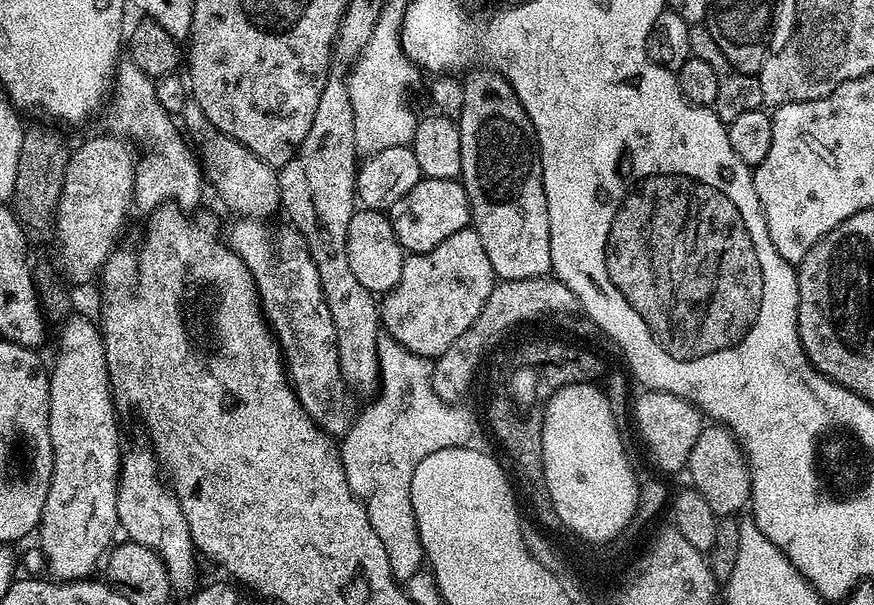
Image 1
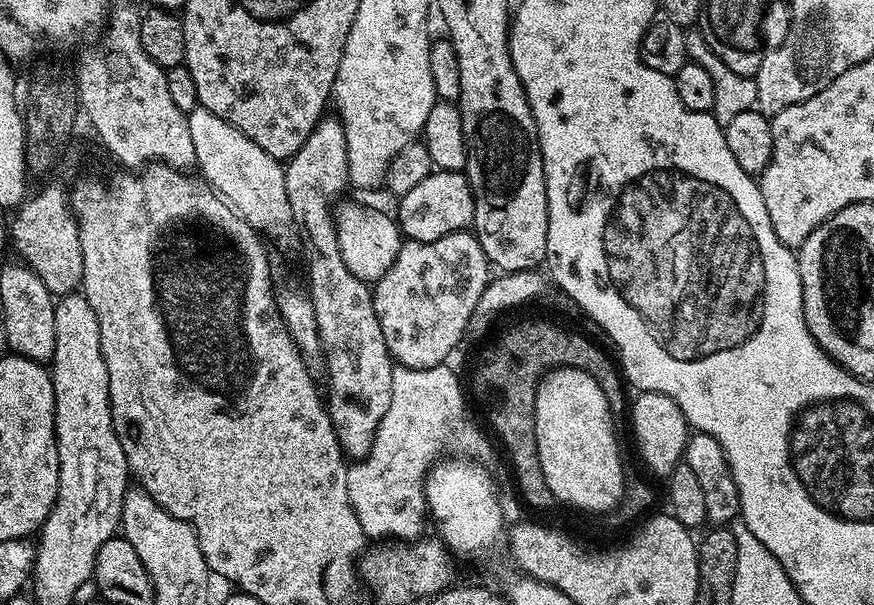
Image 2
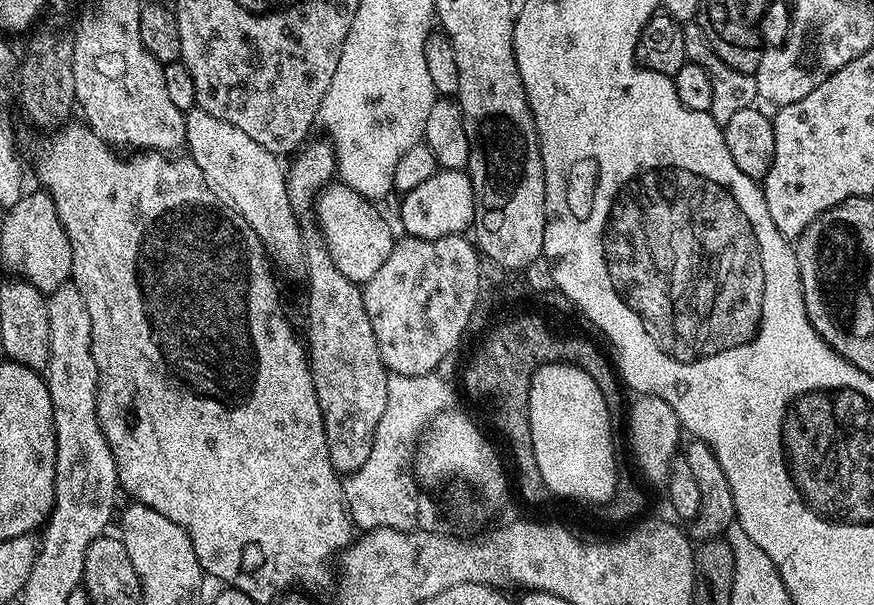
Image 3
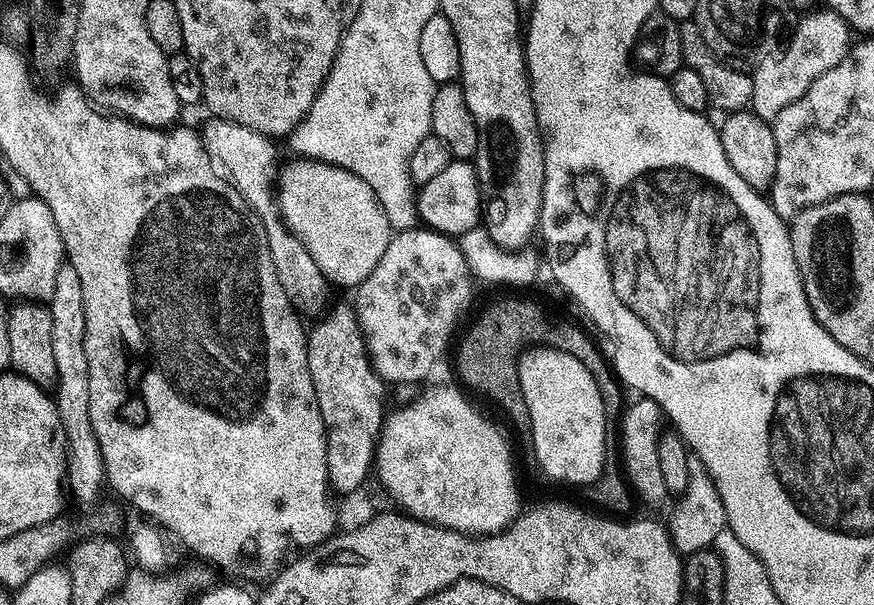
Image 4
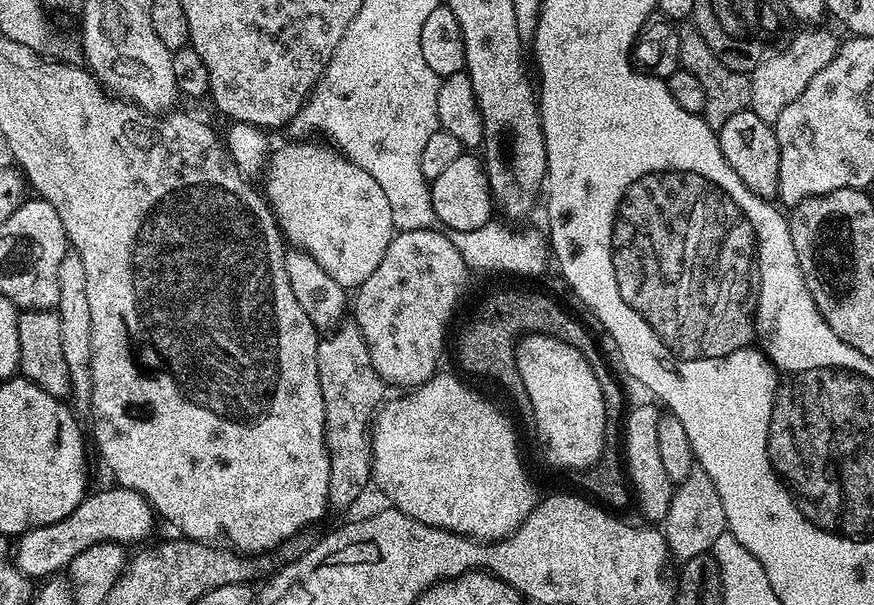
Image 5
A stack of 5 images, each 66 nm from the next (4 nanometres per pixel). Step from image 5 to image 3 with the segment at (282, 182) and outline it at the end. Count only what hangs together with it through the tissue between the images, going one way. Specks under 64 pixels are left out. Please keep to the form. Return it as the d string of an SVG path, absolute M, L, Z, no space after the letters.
M333 182L316 197L314 217L320 223L323 243L328 246L328 253L346 278L363 286L374 273L382 267L382 262L390 258L390 250L394 243L392 228L384 221L373 201L367 200L343 182Z

